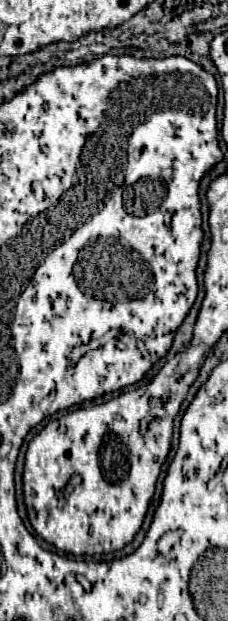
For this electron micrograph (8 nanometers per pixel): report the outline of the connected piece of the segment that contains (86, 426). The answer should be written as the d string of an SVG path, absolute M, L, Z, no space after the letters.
M181 356L169 360L159 374L141 388L123 392L103 404L73 410L51 420L29 444L23 472L23 496L31 526L35 532L67 554L111 554L127 546L141 530L161 466L171 450L173 422L179 414L189 386L197 378L197 368L179 376Z

